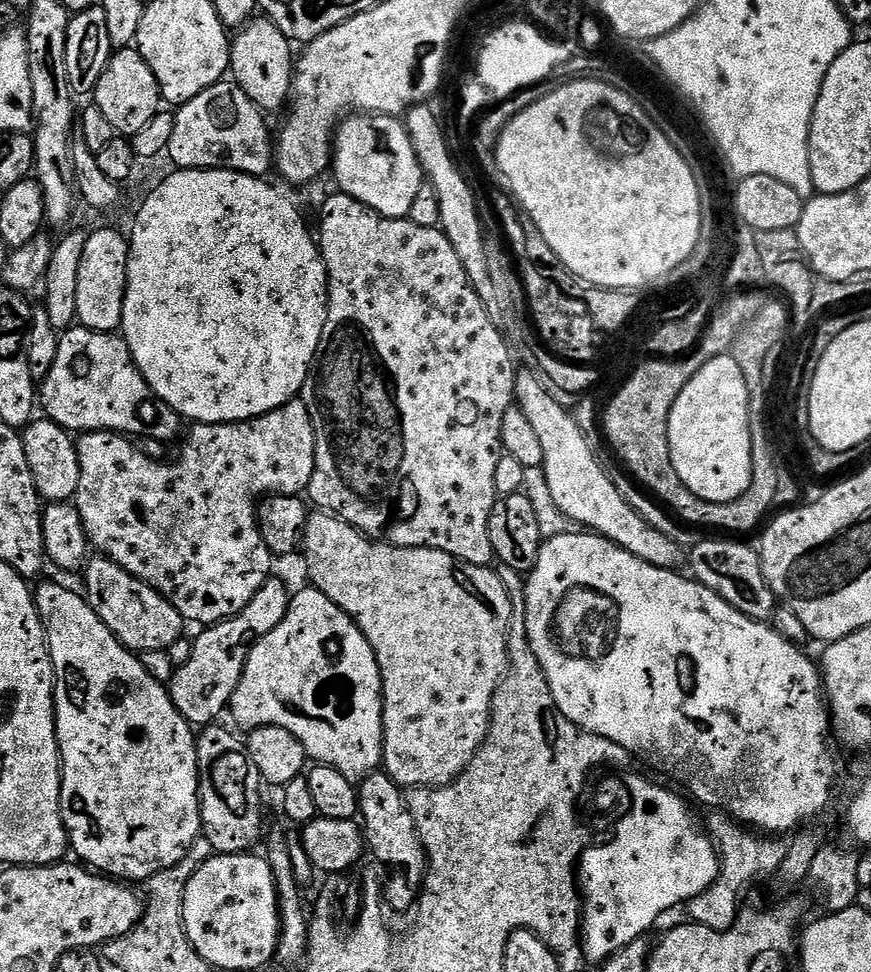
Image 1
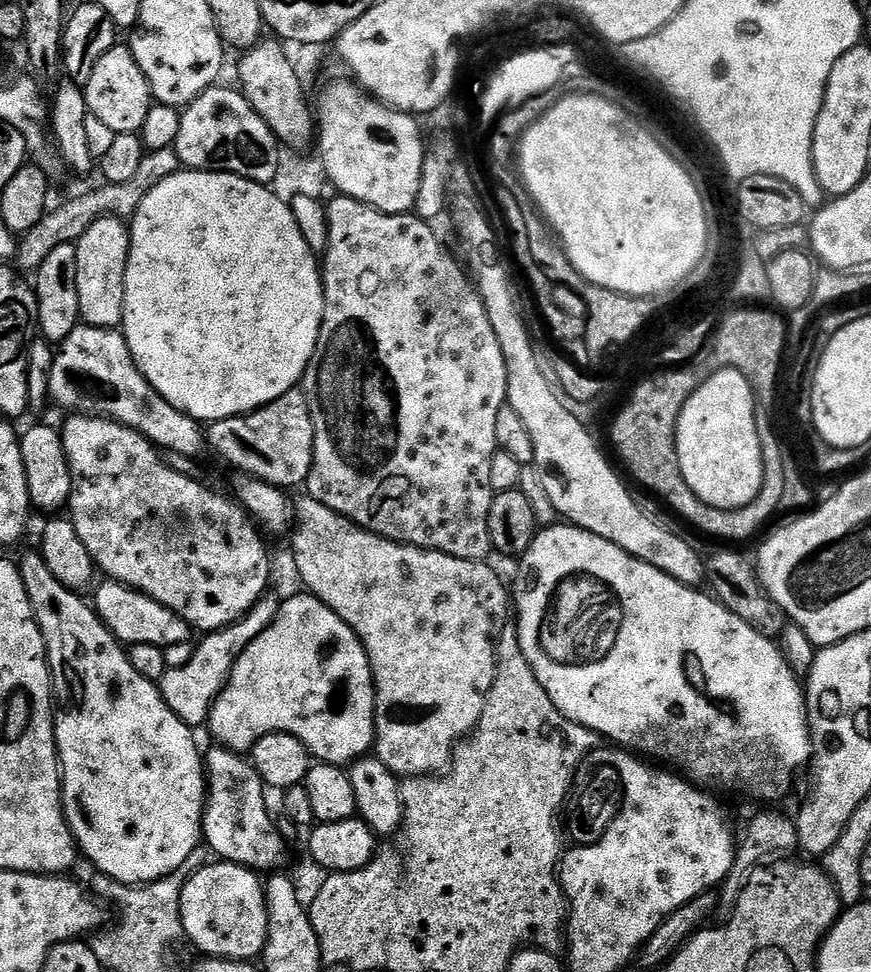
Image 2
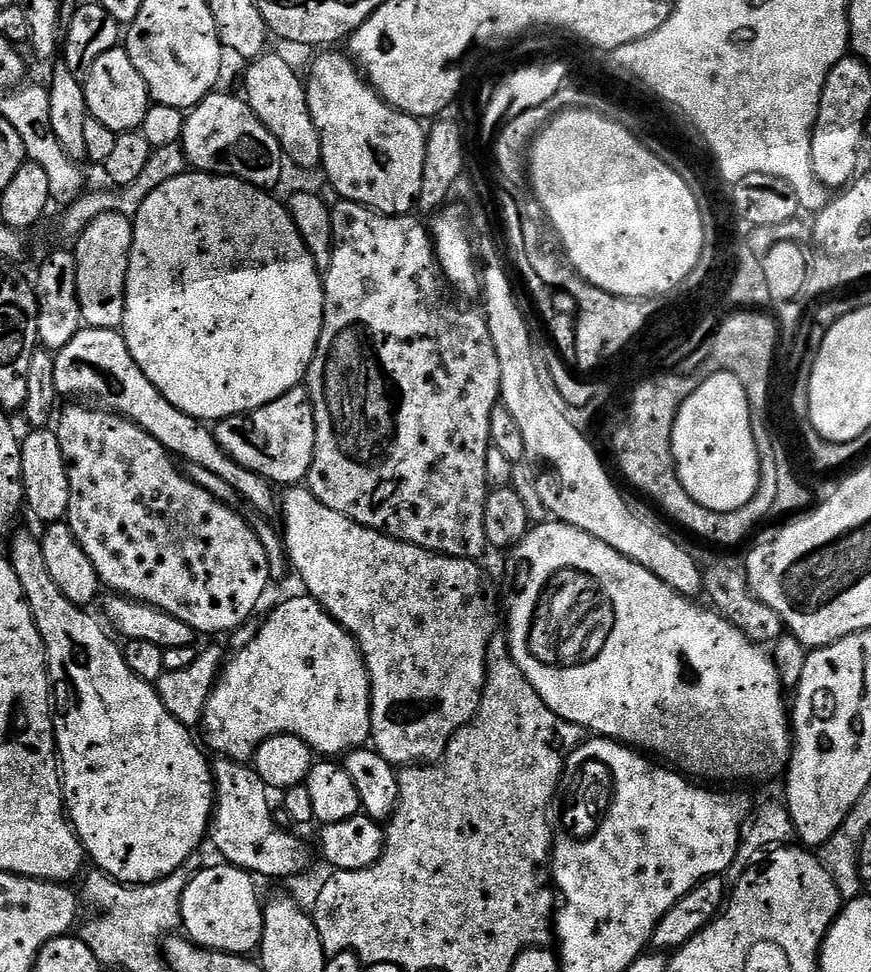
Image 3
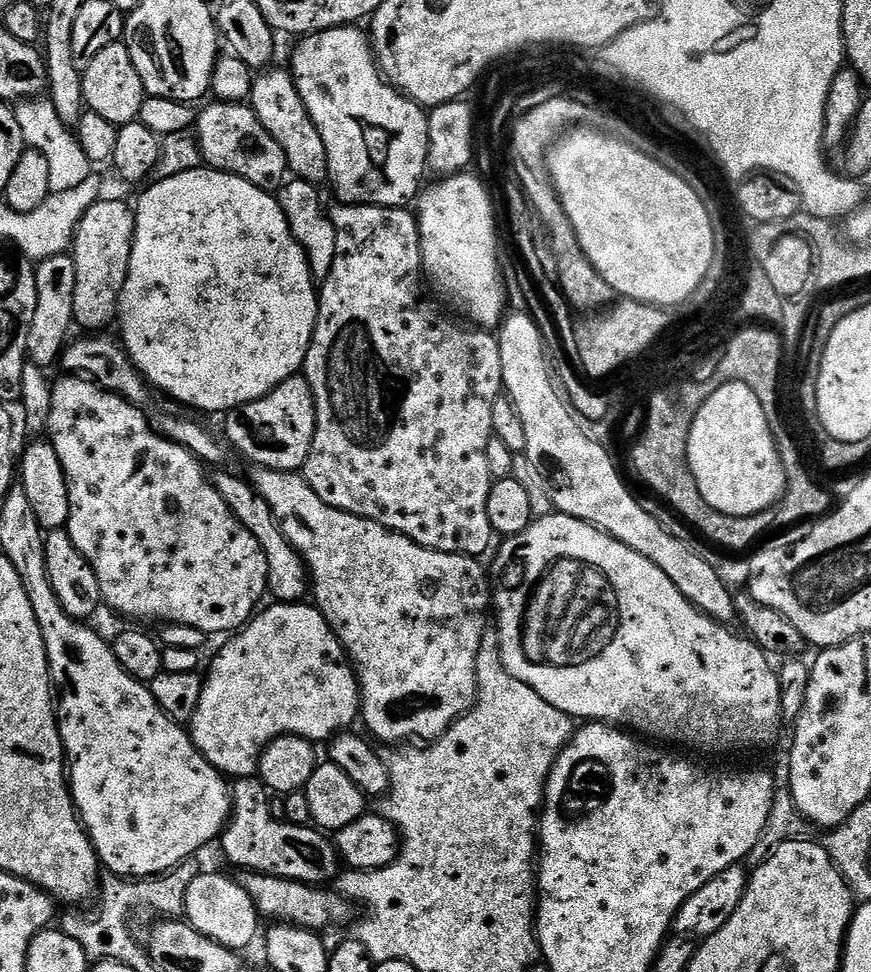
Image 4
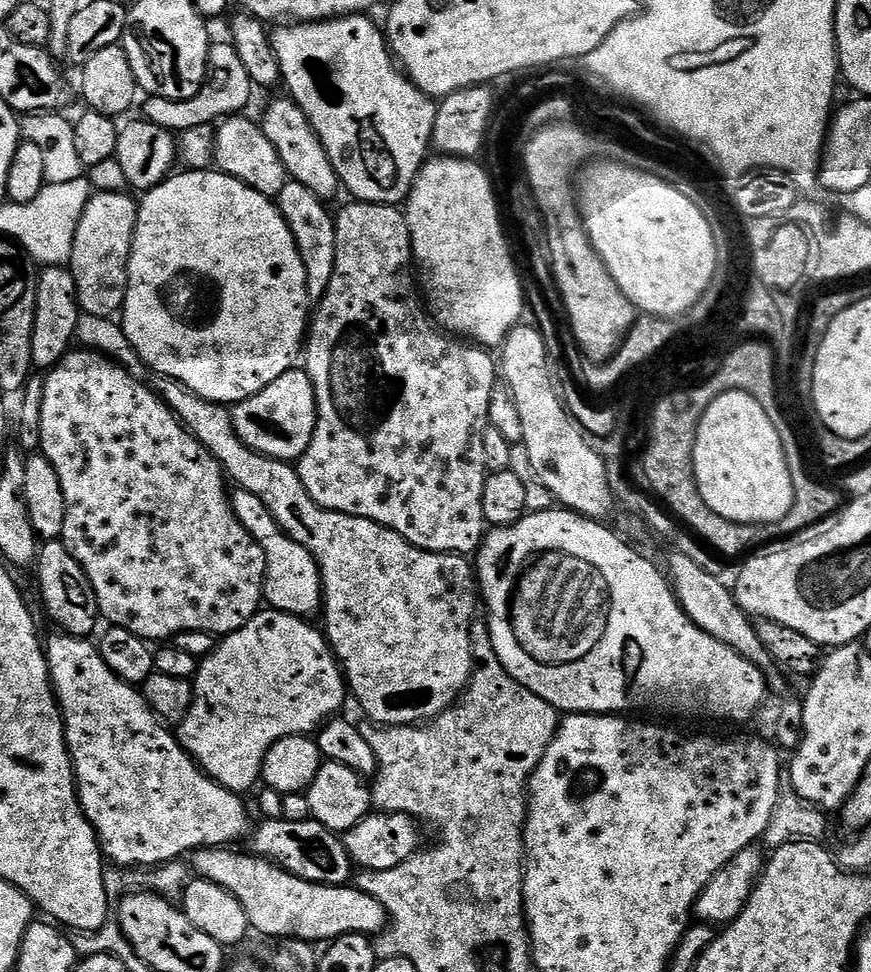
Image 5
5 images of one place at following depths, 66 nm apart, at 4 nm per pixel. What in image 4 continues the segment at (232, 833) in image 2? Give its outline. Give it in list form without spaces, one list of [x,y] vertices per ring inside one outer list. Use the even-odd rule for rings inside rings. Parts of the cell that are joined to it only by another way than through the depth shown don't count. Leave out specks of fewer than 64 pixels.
[[[240,778],[231,785],[232,814],[228,825],[218,841],[218,848],[236,868],[245,868],[245,873],[260,872],[264,876],[277,876],[283,880],[293,880],[299,884],[328,886],[342,871],[340,854],[335,843],[323,831],[306,824],[289,824],[287,820],[275,821],[270,816],[270,796],[263,784],[256,778]]]

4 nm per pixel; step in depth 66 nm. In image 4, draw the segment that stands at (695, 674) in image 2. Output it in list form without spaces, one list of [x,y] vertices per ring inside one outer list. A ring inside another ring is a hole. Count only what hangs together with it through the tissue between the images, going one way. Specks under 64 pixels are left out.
[[[551,514],[552,516],[544,516],[533,519],[532,525],[526,530],[522,530],[522,534],[507,537],[503,541],[504,544],[500,549],[497,547],[496,561],[493,562],[492,568],[490,564],[490,587],[492,590],[492,603],[494,605],[494,628],[500,633],[500,657],[506,666],[506,670],[510,670],[510,674],[514,674],[514,678],[518,678],[518,682],[526,682],[526,686],[530,686],[530,690],[534,690],[534,694],[538,694],[542,698],[546,698],[546,702],[550,702],[550,706],[554,706],[558,710],[565,712],[567,716],[575,718],[580,722],[599,722],[609,726],[615,726],[621,730],[631,730],[633,733],[639,734],[641,737],[647,738],[652,742],[663,742],[668,746],[676,746],[672,744],[685,744],[688,748],[693,748],[696,752],[709,752],[712,756],[720,756],[723,752],[740,752],[743,748],[764,748],[776,736],[776,731],[782,725],[782,717],[780,715],[780,677],[775,667],[768,665],[769,657],[763,648],[751,639],[745,638],[743,635],[735,636],[731,631],[731,627],[716,623],[704,612],[699,612],[685,596],[678,590],[678,586],[674,586],[674,582],[670,582],[670,578],[666,578],[666,574],[662,574],[662,570],[658,570],[658,566],[654,566],[654,562],[650,562],[646,558],[642,558],[642,554],[638,554],[634,550],[630,550],[630,546],[626,546],[622,542],[618,542],[610,534],[606,534],[601,528],[596,528],[592,524],[582,522],[573,516],[561,516],[559,514]]]

